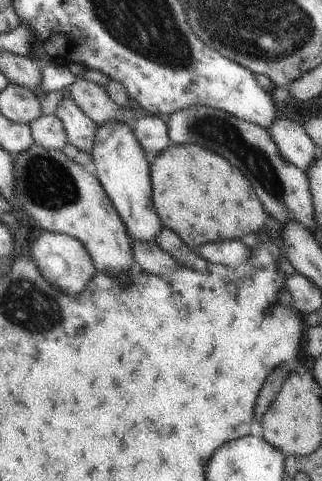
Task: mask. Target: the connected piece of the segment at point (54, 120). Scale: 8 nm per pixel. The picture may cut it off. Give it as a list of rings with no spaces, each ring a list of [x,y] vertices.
[[[55,114],[42,115],[30,123],[34,143],[42,145],[47,150],[61,151],[68,142],[68,135],[63,122]]]

